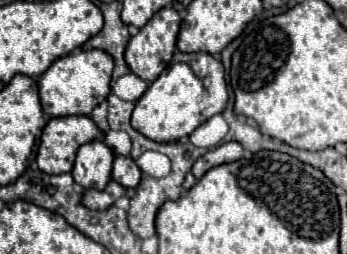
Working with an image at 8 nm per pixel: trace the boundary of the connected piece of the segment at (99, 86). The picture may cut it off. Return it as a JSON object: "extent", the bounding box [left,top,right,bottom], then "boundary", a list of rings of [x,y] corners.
{"extent":[38,49,114,117],"boundary":[[[90,49],[80,53],[70,53],[50,65],[50,69],[38,81],[40,85],[40,103],[48,117],[66,117],[66,115],[90,115],[110,93],[114,61],[102,49]]]}

